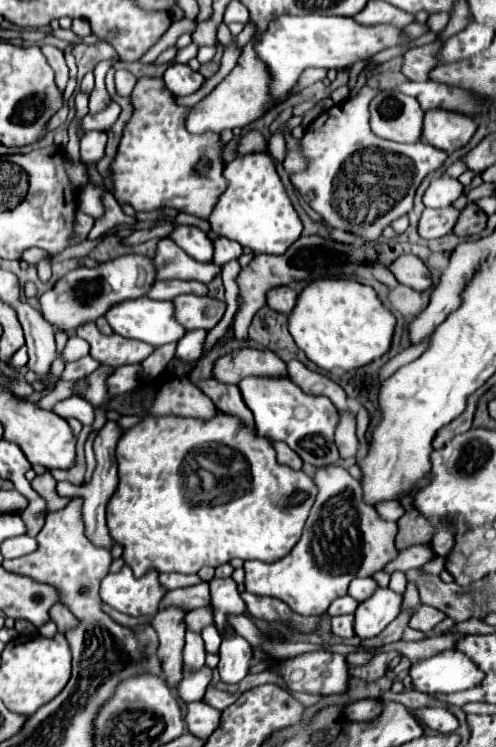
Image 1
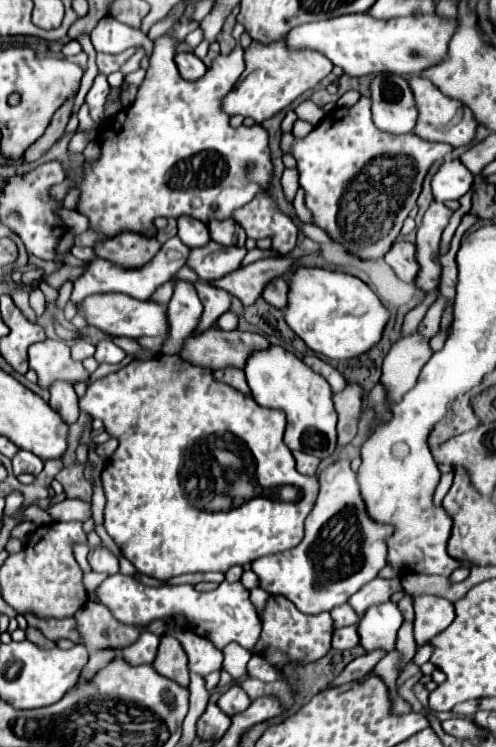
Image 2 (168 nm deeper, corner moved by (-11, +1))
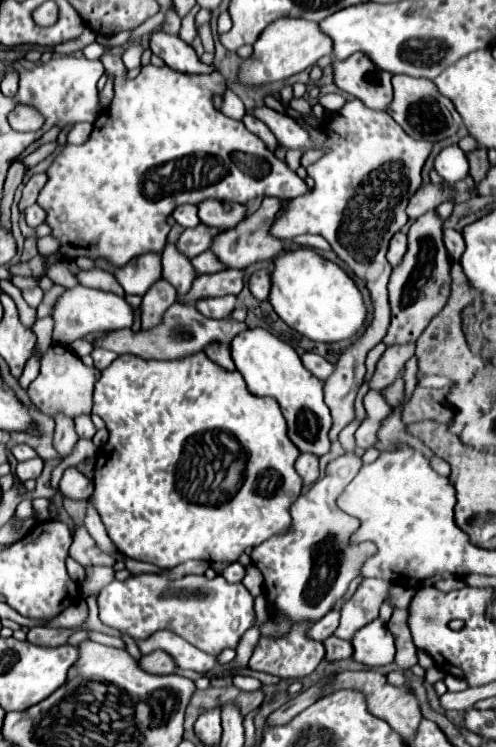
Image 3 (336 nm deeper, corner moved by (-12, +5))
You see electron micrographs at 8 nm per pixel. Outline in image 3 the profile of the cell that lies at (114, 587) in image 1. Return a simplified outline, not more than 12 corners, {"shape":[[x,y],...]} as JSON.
{"shape":[[140,573],[100,591],[104,625],[168,629],[210,655],[256,623],[222,575]]}

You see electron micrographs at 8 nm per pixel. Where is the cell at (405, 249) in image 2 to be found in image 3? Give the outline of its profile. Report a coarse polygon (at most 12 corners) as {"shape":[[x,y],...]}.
{"shape":[[398,231],[388,249],[388,263],[398,265],[406,253],[406,235]]}

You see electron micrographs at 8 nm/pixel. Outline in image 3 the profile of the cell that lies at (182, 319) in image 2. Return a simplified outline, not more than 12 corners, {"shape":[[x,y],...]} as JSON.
{"shape":[[166,243],[162,277],[188,293],[196,277],[190,259]]}

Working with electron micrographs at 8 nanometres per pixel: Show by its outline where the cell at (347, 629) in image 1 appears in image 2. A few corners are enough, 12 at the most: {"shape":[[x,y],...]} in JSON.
{"shape":[[357,625],[335,629],[333,647],[353,649],[359,643]]}

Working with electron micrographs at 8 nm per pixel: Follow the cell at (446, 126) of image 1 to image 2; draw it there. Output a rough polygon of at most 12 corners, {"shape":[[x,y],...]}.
{"shape":[[411,77],[419,105],[415,135],[451,147],[469,145],[473,111],[431,81]]}

